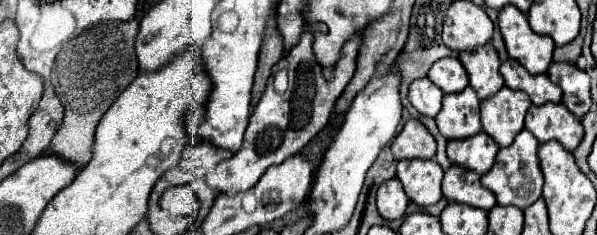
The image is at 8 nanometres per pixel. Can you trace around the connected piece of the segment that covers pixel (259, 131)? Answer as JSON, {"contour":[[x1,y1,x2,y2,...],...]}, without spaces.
{"contour":[[307,29,307,31,303,31,299,43,291,47,287,57,283,57,273,67,273,75,281,69,287,69,289,87,283,95,279,95,273,87,273,75,269,77,267,89,265,89,257,109,251,115,251,123,245,131,241,149,231,159,221,161,211,173,207,173,207,185,213,191,235,195,239,191,251,189,259,181,259,177,267,171,267,167,279,165,287,157,295,155,327,125,335,101,339,99,339,95,343,93,343,89,347,87,347,83,351,81,351,77,355,73,355,59,357,59,357,49,361,45,361,37,355,35,353,39,349,39,345,43,341,61,337,63,331,81,327,81,323,77,323,71,313,55,311,45,313,45,313,33,311,33,311,29]]}

